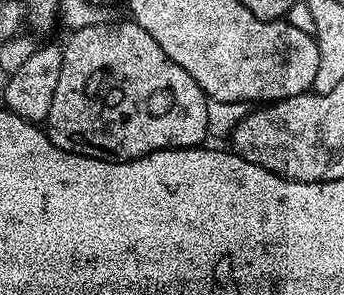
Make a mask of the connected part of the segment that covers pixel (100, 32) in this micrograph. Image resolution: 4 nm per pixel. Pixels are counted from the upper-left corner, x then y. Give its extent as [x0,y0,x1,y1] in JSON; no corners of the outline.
[44,22,208,160]

